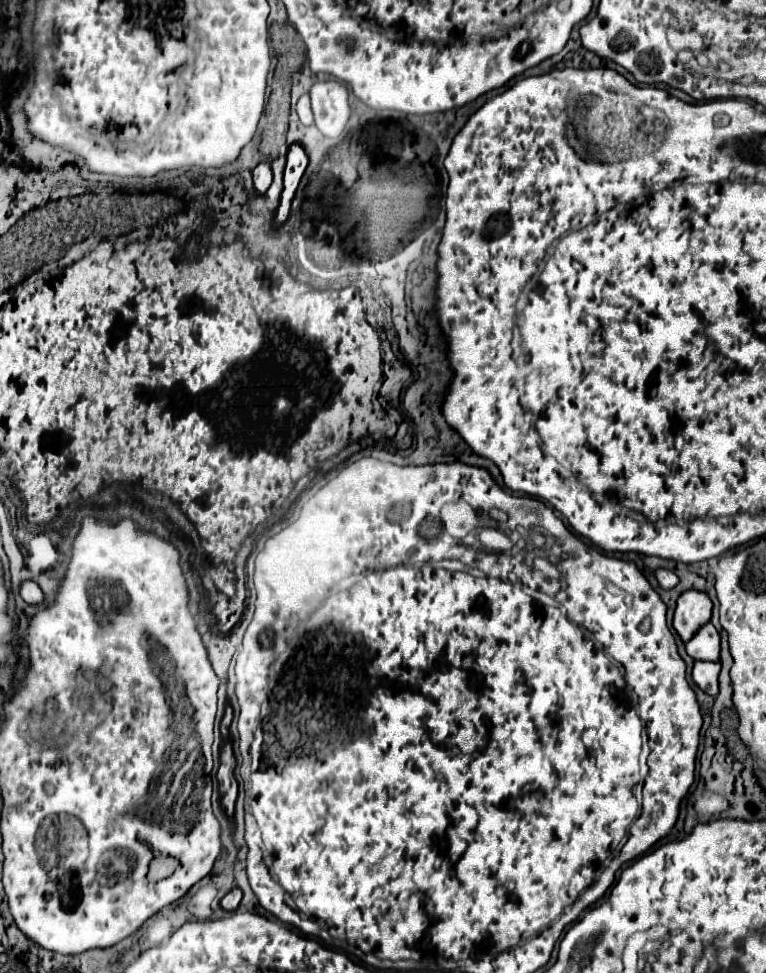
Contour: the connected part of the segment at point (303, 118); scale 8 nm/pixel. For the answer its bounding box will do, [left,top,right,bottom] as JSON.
[296,94,312,126]

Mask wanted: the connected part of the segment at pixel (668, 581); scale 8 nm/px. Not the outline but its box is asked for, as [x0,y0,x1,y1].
[656,570,680,590]

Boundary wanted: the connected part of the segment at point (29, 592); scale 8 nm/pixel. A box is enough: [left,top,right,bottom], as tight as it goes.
[20,582,46,606]

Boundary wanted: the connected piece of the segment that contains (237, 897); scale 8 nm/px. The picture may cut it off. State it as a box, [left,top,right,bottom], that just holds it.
[222,888,242,910]

